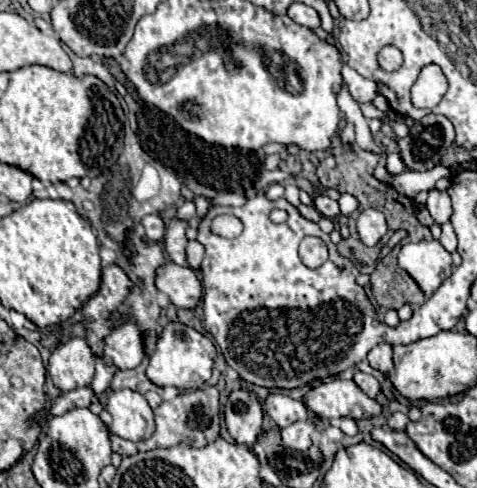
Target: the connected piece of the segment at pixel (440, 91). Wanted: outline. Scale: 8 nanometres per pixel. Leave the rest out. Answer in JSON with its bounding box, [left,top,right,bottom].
[411,64,447,108]

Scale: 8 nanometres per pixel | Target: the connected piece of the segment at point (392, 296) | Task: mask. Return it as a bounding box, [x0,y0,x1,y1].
[369,248,425,310]

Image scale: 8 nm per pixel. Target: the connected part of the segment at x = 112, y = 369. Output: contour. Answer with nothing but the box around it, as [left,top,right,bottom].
[91,356,117,394]

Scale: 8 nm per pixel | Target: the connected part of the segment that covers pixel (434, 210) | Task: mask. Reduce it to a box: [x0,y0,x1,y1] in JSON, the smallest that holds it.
[427,190,451,226]

